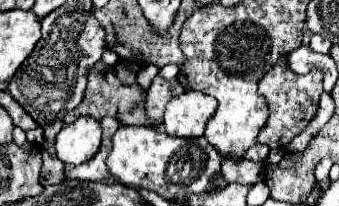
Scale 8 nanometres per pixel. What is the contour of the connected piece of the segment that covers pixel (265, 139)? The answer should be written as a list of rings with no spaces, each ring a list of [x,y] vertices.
[[[284,57],[272,67],[258,83],[258,93],[266,99],[270,117],[266,125],[262,127],[258,135],[258,143],[268,145],[270,149],[286,147],[300,131],[306,129],[306,125],[316,117],[318,111],[318,99],[322,95],[322,71],[310,71],[308,75],[296,75],[286,67]]]

